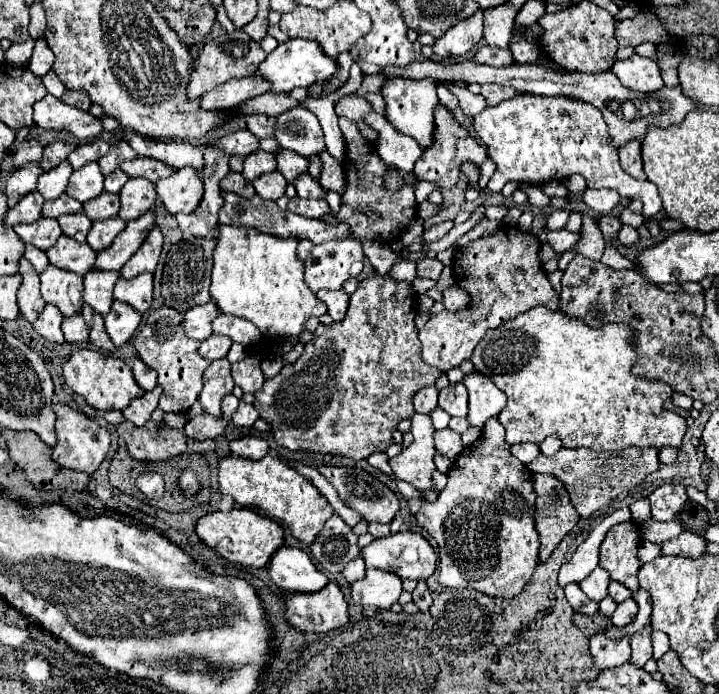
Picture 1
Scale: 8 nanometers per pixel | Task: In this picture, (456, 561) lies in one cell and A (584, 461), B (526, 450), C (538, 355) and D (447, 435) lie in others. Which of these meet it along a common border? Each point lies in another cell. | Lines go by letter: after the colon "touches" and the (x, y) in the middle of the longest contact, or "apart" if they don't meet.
A: touches (529, 469)
B: touches (517, 457)
C: touches (504, 432)
D: touches (459, 455)

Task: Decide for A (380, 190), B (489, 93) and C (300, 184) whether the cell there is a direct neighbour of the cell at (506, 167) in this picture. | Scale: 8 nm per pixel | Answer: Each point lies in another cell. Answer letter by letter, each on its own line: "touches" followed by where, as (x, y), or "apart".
A: apart
B: touches (503, 101)
C: apart

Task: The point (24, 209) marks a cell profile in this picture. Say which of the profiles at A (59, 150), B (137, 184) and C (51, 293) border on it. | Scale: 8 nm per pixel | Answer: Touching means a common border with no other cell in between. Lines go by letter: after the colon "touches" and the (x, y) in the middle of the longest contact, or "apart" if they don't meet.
A: apart
B: apart
C: apart

